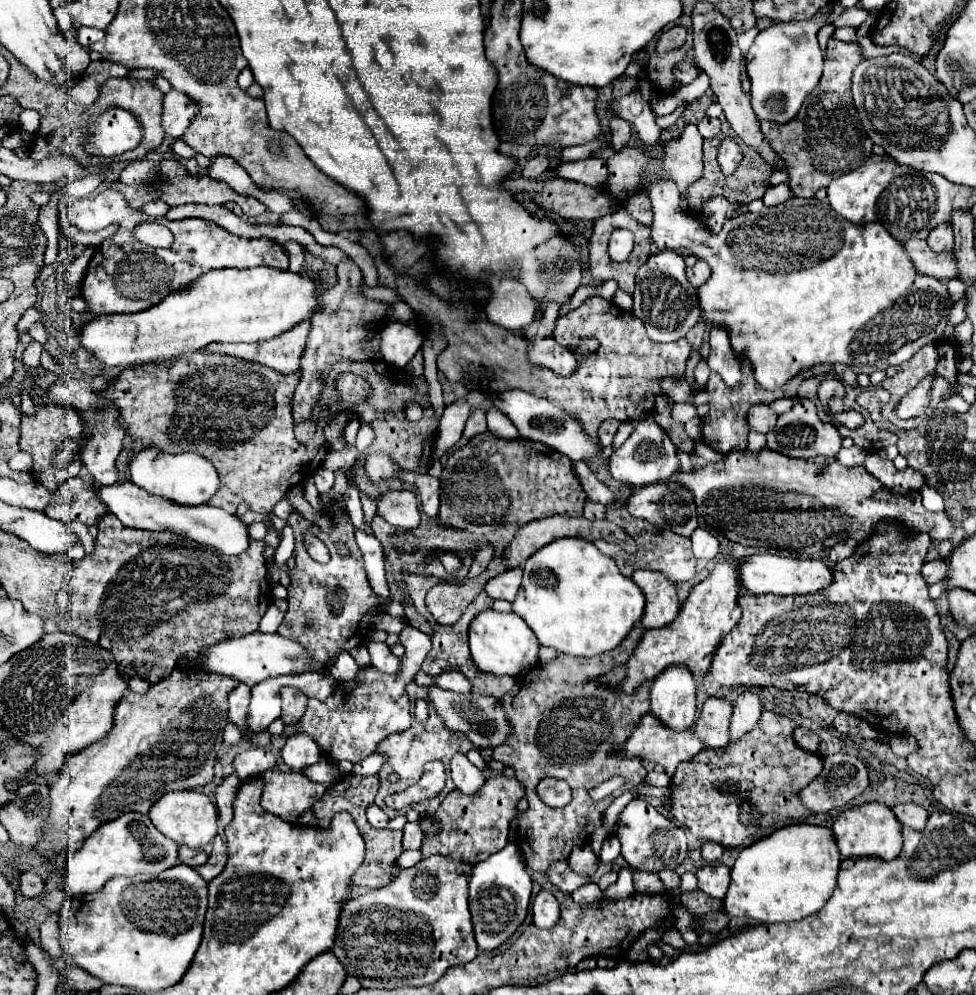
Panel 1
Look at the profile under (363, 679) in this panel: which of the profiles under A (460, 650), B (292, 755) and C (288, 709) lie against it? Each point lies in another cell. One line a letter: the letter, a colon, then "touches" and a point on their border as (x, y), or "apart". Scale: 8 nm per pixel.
A: touches (427, 653)
B: touches (313, 740)
C: touches (301, 715)

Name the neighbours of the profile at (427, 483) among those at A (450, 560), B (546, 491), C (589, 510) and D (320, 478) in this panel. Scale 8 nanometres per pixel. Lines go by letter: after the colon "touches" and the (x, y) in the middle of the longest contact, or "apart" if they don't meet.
A: apart
B: touches (441, 498)
C: apart
D: apart

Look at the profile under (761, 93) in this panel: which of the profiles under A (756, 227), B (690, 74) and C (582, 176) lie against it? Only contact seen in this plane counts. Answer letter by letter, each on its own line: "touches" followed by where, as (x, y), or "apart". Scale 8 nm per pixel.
A: apart
B: apart
C: apart

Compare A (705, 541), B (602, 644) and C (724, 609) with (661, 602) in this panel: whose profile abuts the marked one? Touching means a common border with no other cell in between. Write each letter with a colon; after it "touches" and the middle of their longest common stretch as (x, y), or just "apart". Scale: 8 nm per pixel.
A: apart
B: touches (642, 595)
C: touches (666, 624)

